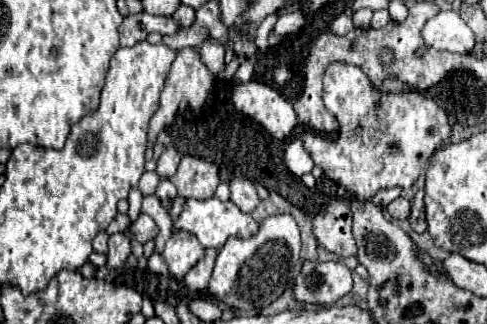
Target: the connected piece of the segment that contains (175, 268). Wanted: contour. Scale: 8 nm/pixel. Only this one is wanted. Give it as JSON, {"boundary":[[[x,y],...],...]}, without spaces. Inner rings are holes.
{"boundary":[[[173,234],[165,244],[163,258],[169,272],[181,280],[203,258],[203,252],[205,248],[193,238],[193,234]]]}

